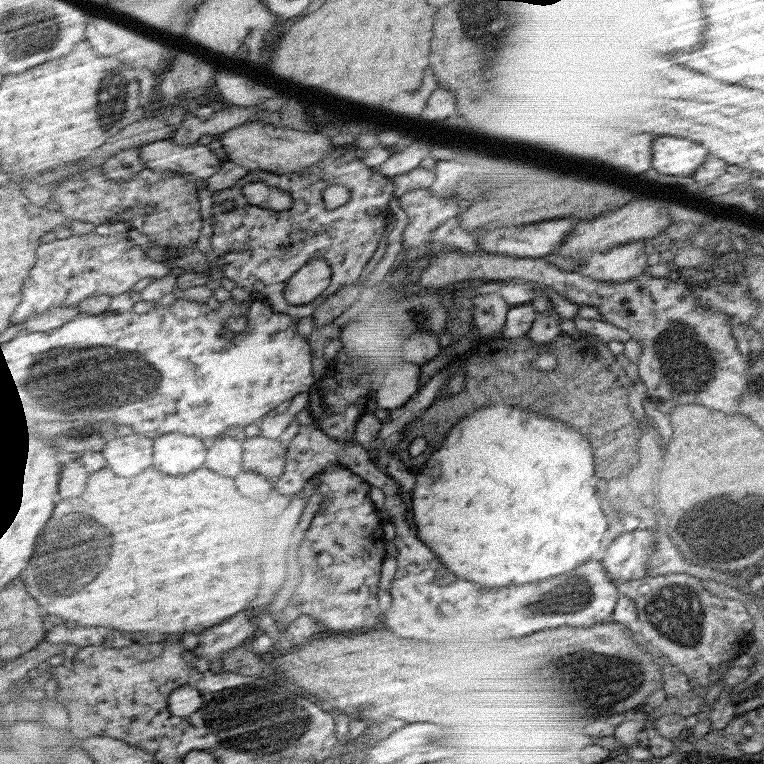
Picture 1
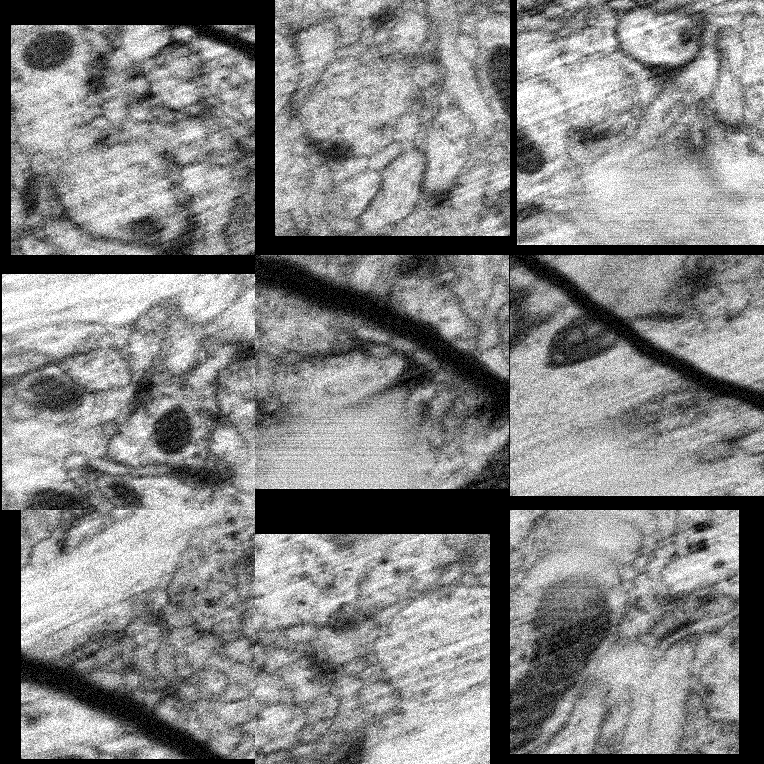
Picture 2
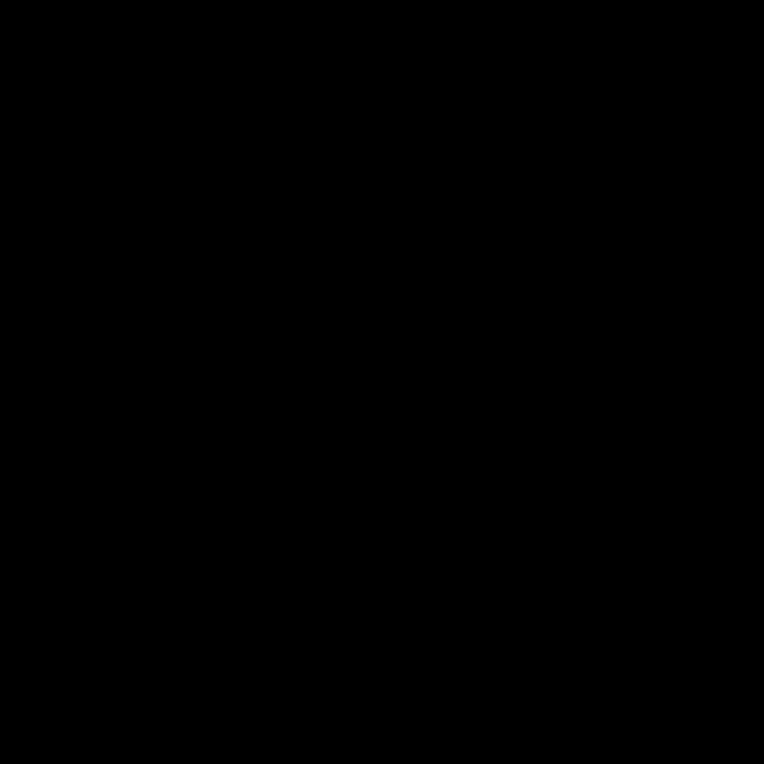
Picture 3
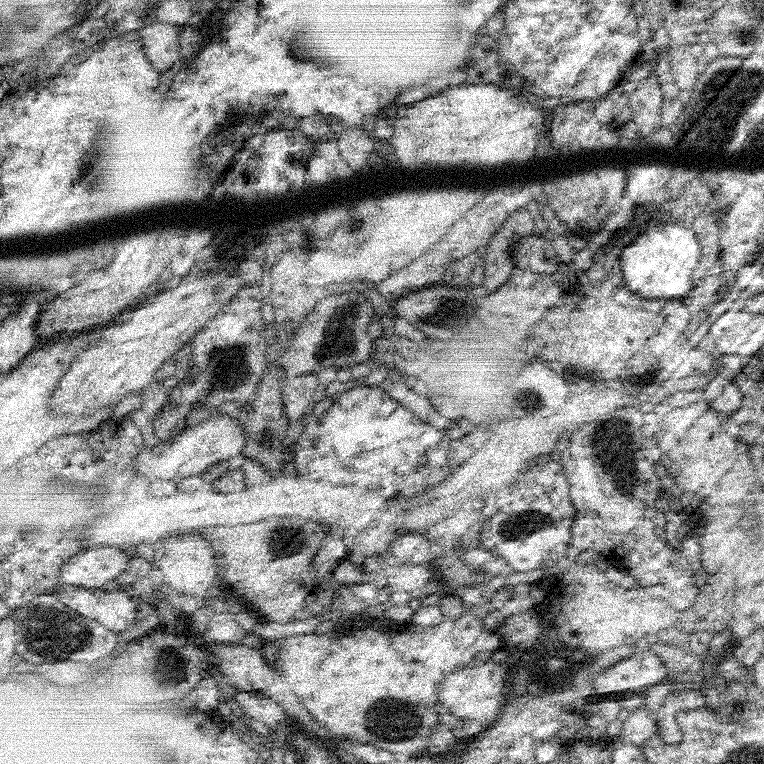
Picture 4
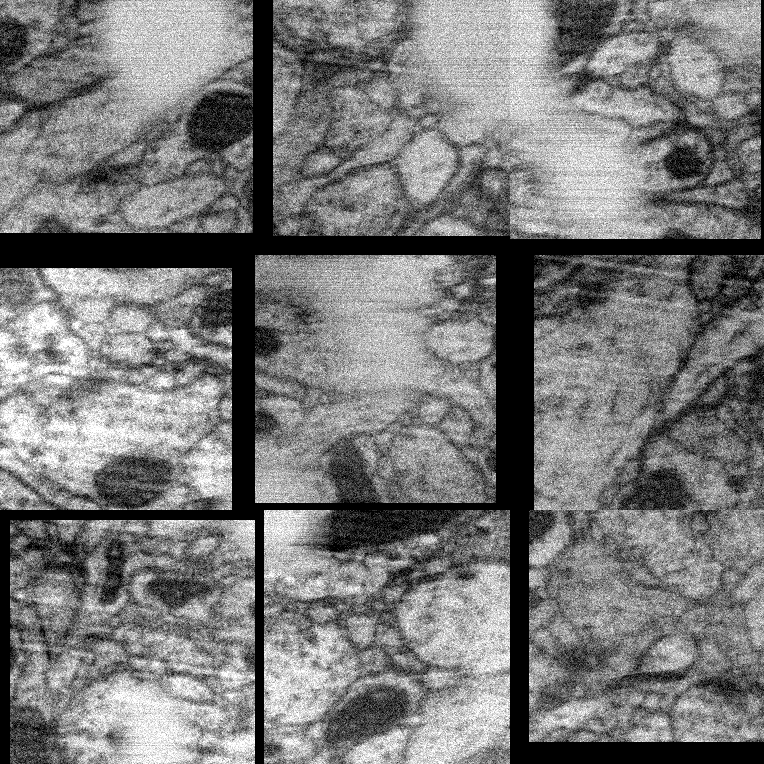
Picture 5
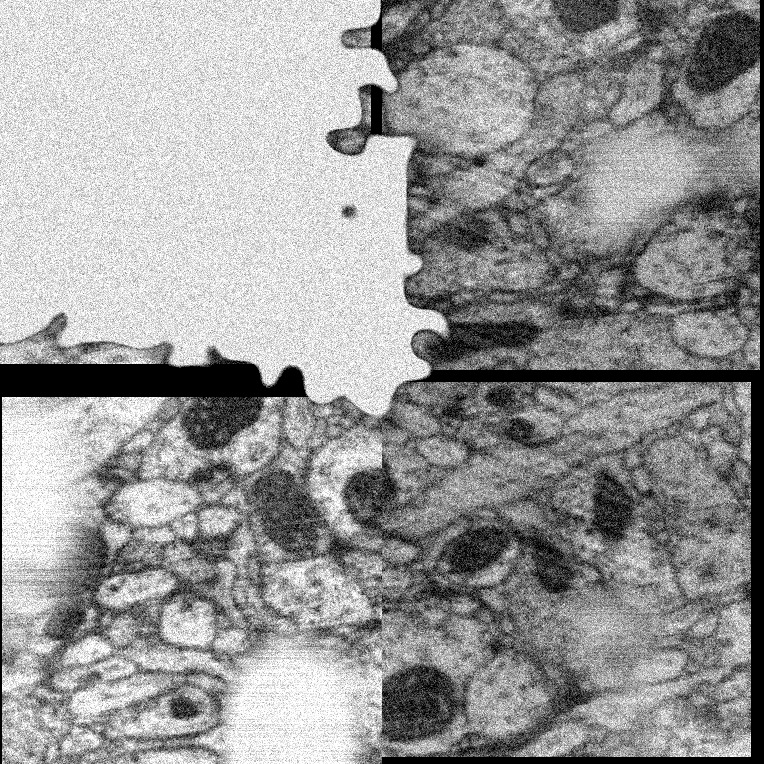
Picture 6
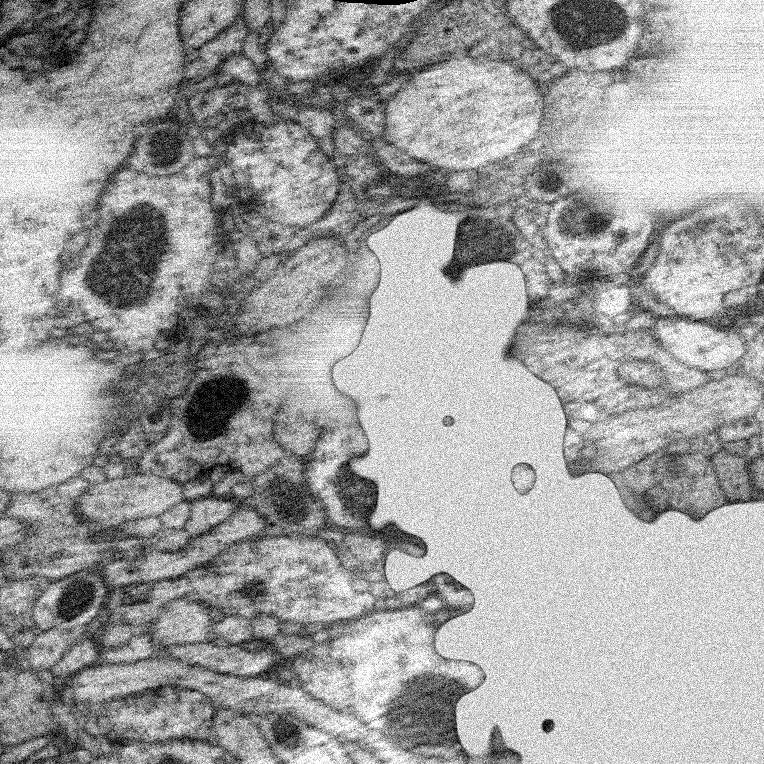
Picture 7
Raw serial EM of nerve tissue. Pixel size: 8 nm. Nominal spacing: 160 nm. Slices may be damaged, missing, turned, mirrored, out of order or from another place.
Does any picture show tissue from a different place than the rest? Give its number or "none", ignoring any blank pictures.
1

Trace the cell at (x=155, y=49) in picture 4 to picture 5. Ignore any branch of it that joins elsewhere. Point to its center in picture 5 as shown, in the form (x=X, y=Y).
(x=707, y=273)

